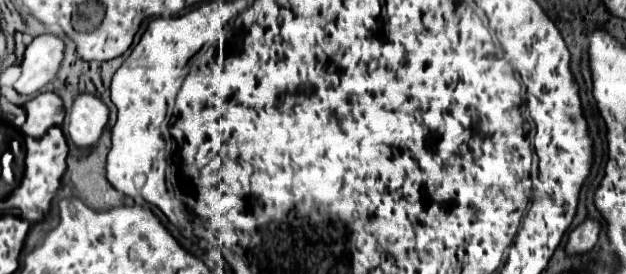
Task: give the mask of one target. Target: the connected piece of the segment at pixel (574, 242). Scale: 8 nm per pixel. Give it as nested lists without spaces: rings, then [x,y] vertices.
[[[586,219],[582,225],[578,225],[574,231],[570,231],[568,243],[566,243],[566,253],[580,255],[580,253],[590,251],[598,241],[598,231],[600,231],[600,223],[594,219]]]

